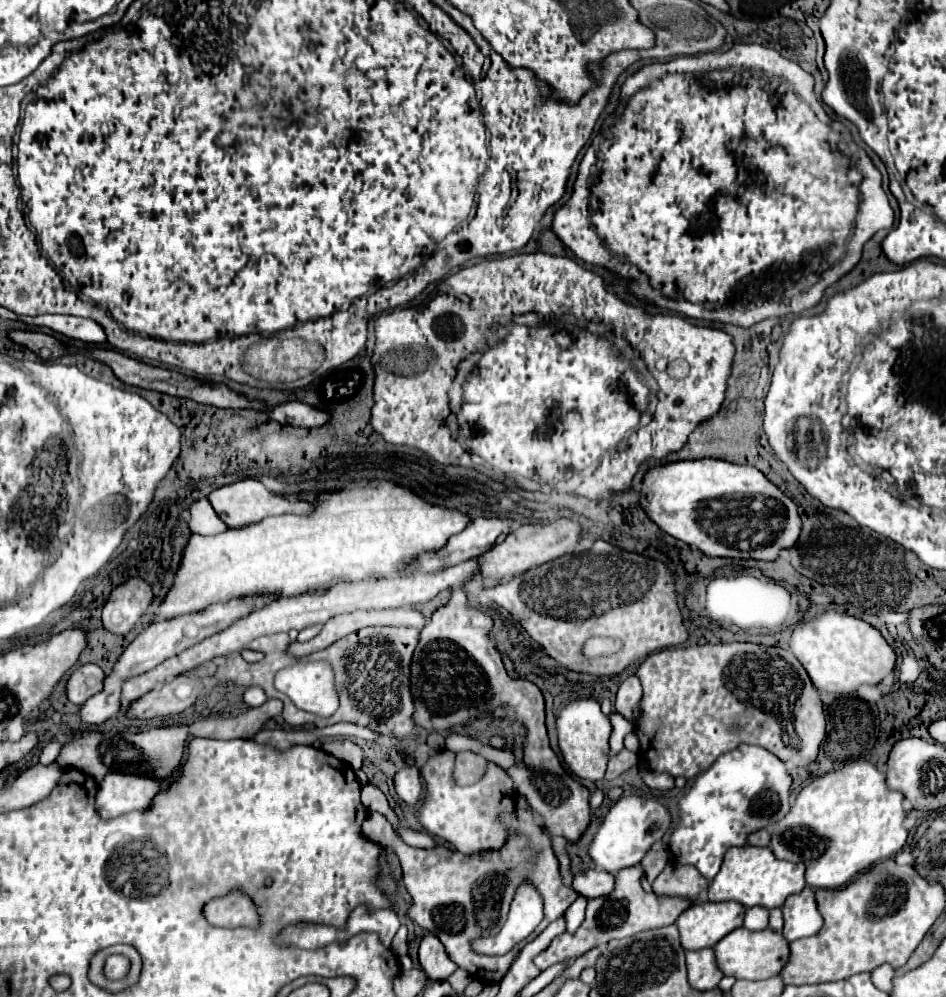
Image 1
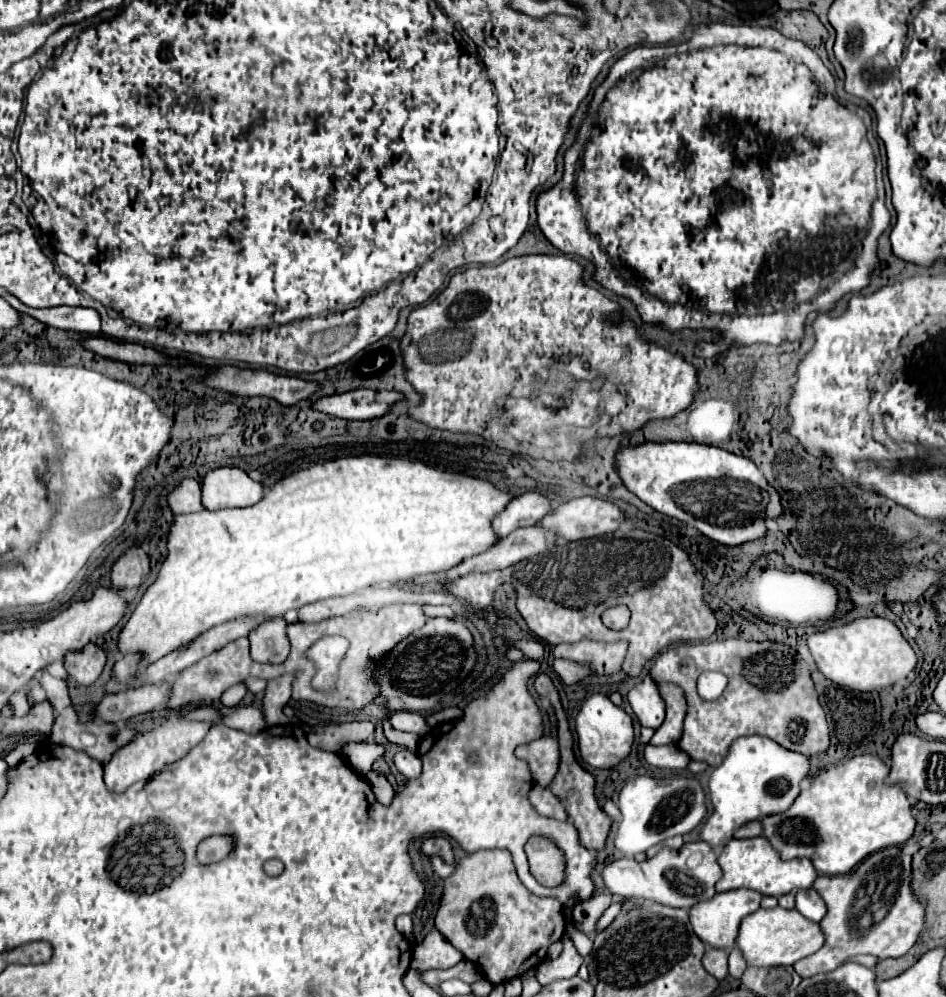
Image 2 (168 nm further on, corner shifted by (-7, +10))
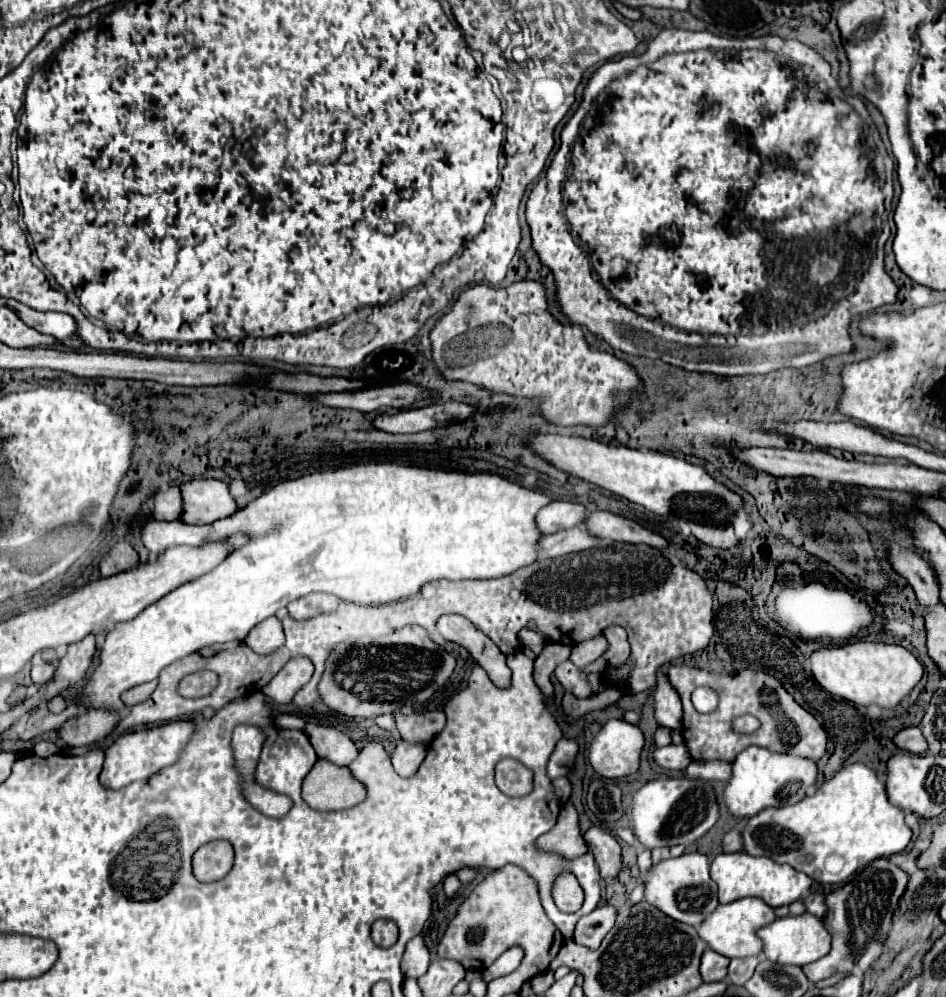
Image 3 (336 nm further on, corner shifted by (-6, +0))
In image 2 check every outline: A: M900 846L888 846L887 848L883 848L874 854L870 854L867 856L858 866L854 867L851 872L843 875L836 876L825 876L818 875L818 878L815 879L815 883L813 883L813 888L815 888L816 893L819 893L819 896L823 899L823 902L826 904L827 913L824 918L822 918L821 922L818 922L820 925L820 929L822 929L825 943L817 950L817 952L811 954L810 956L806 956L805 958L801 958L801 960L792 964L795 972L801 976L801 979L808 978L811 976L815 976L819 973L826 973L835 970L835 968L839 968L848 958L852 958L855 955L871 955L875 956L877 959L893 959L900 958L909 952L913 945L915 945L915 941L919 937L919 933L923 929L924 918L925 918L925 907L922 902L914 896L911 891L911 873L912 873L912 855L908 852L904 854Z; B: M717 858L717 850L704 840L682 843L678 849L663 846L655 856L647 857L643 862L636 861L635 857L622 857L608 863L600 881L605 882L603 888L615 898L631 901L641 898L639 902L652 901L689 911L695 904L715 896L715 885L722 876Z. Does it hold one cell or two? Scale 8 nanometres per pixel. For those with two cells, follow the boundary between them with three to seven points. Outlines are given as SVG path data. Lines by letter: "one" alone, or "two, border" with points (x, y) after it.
A: one
B: one

